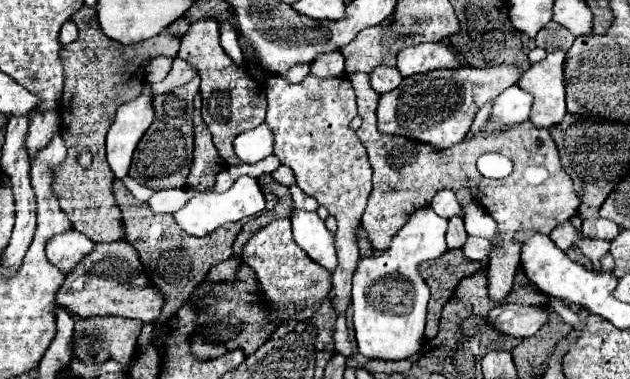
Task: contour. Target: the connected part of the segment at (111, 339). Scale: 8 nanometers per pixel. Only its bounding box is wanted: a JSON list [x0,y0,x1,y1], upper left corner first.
[74,317,144,363]

